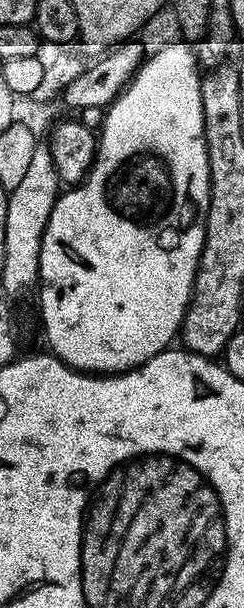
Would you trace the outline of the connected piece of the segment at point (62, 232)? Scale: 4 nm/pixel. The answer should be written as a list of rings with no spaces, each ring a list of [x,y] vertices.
[[[186,41],[171,42],[155,55],[144,57],[133,79],[107,106],[103,124],[97,134],[97,164],[92,166],[82,182],[64,189],[55,202],[53,212],[41,240],[39,257],[39,306],[43,309],[43,330],[47,333],[50,353],[67,366],[89,374],[124,374],[145,364],[162,350],[168,349],[182,331],[183,318],[191,307],[191,293],[195,287],[195,273],[207,235],[207,213],[211,203],[211,173],[209,152],[205,144],[205,116],[201,104],[201,66],[197,54]]]

